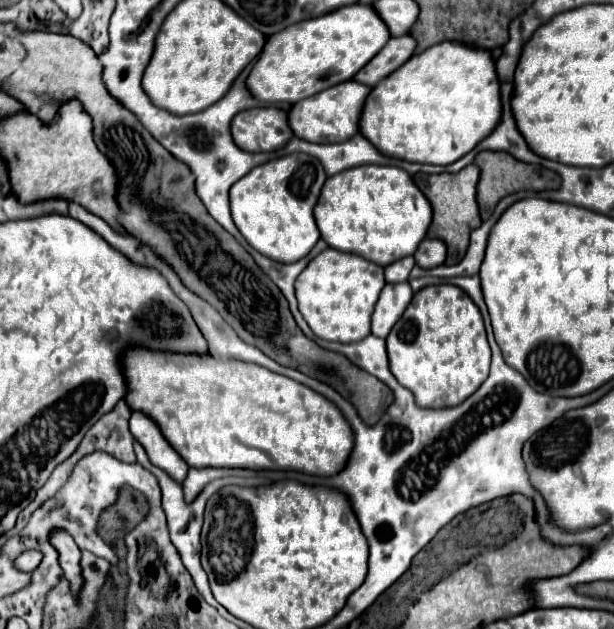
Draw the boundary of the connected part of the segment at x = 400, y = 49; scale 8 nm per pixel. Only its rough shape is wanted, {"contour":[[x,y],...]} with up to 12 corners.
{"contour":[[411,35],[389,43],[355,75],[377,85],[415,53]]}

